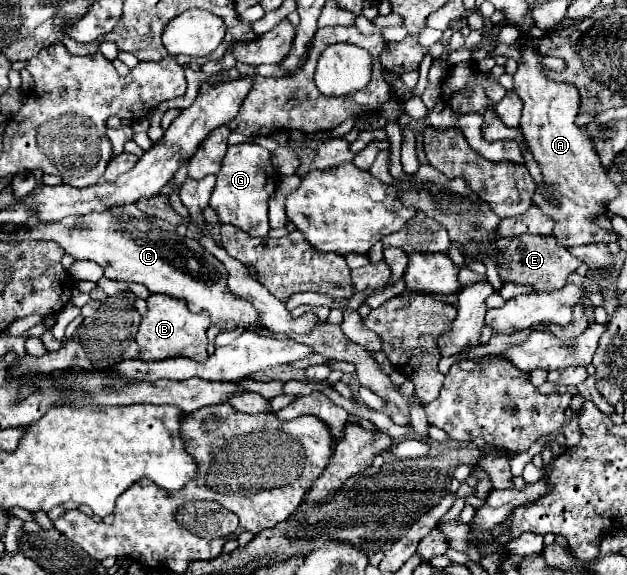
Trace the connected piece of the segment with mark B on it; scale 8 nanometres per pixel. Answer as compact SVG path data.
M150 295L148 299L148 315L142 319L136 343L140 345L140 359L170 359L170 357L188 357L194 361L206 361L208 359L208 325L210 317L208 313L192 315L184 301L168 297L168 295Z

